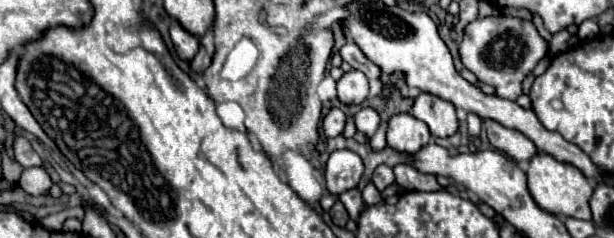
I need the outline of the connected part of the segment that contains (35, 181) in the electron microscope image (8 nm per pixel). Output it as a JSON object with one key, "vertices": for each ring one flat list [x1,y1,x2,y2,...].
{"vertices":[[34,166,34,168,24,170,18,184,30,196,42,196,52,188,52,180,42,166]]}

